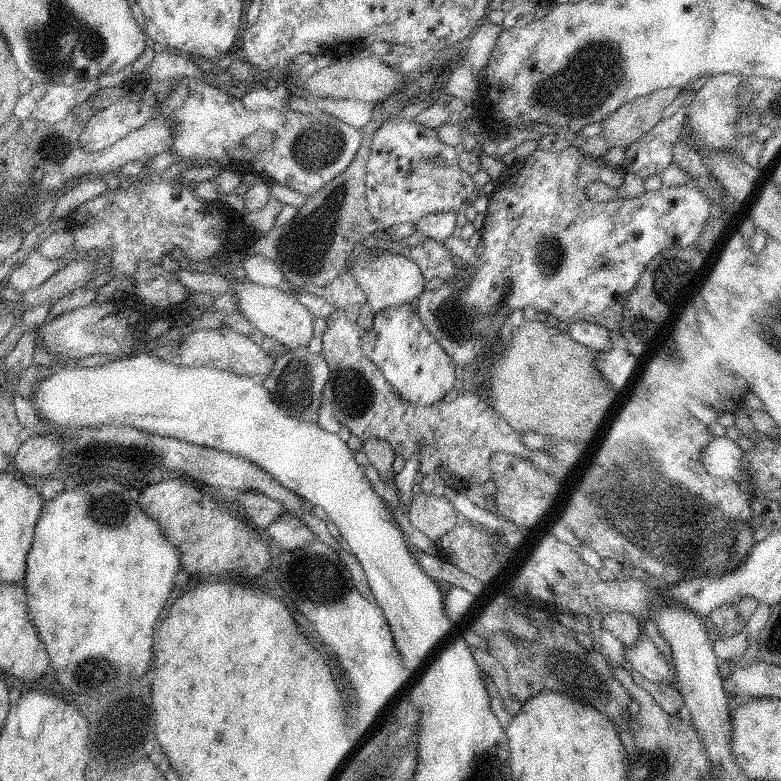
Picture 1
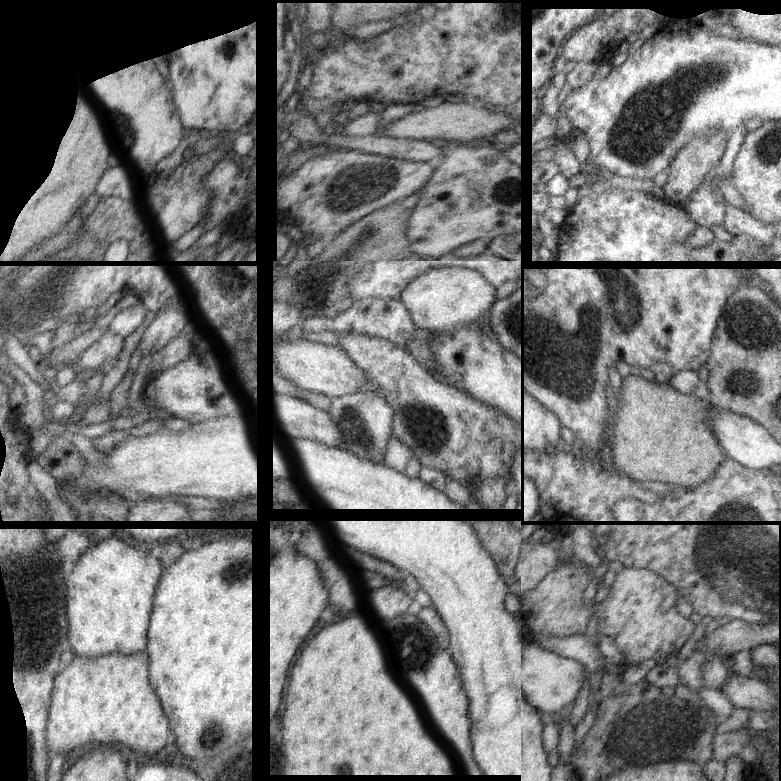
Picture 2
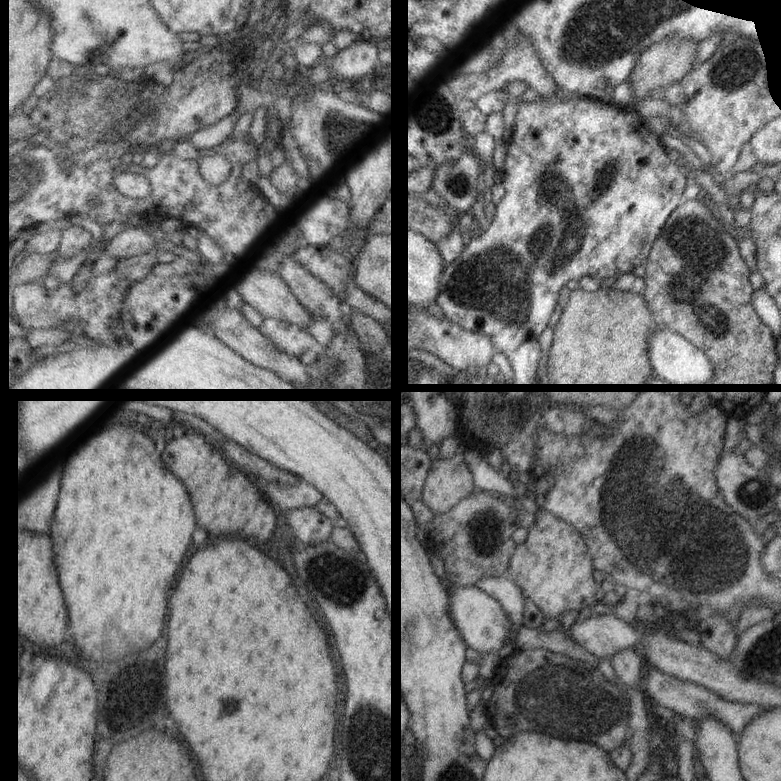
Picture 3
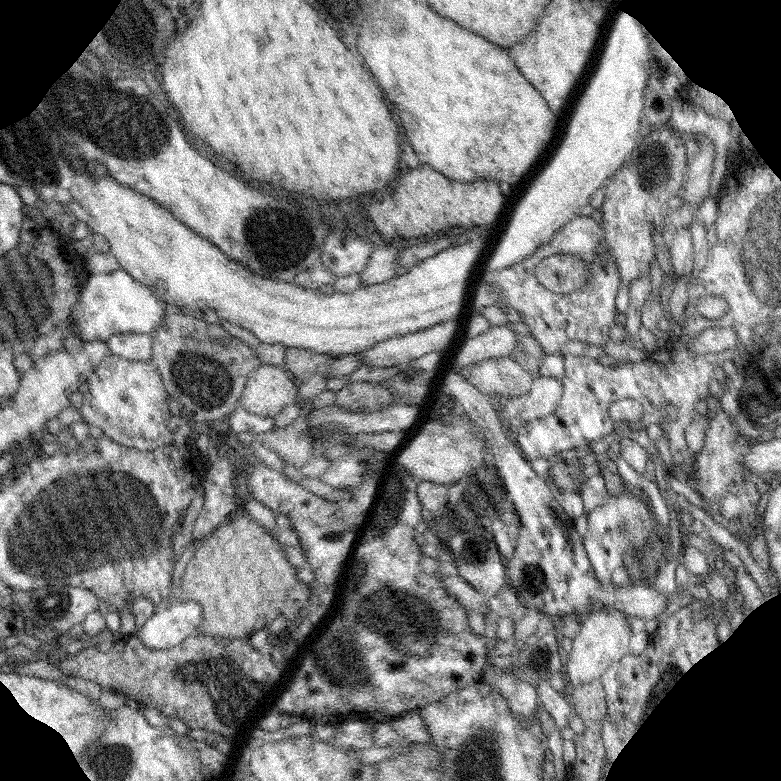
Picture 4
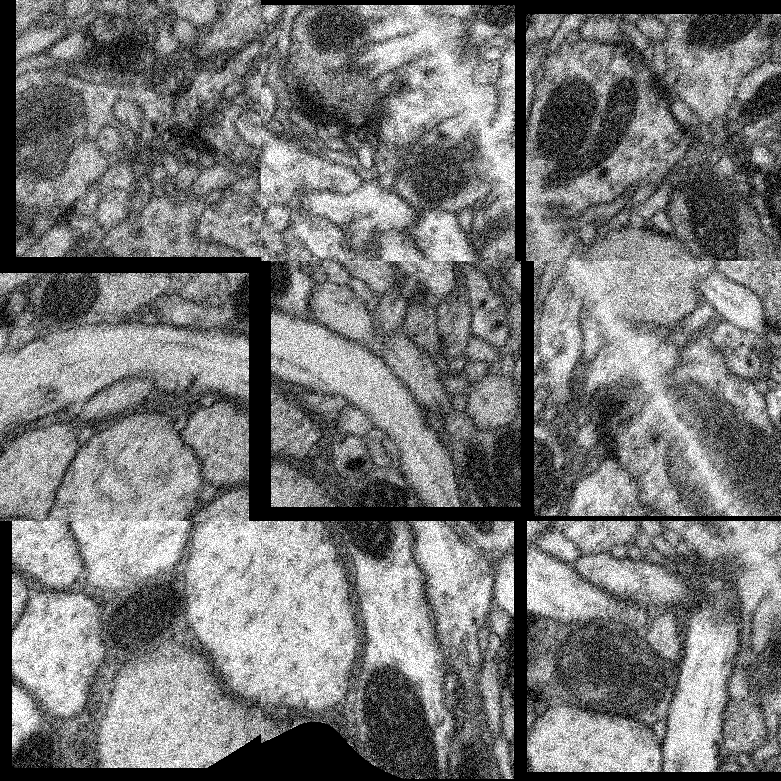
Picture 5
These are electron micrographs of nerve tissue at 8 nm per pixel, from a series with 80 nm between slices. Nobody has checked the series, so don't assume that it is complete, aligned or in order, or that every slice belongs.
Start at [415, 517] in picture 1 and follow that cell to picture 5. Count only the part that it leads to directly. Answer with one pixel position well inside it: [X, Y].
[492, 402]

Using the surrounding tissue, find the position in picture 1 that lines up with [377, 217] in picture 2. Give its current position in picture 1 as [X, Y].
[338, 181]

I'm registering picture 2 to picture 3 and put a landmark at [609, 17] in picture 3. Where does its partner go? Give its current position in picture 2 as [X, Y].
[653, 105]

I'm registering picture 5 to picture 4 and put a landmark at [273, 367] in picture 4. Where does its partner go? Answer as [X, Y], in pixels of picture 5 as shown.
[466, 426]

